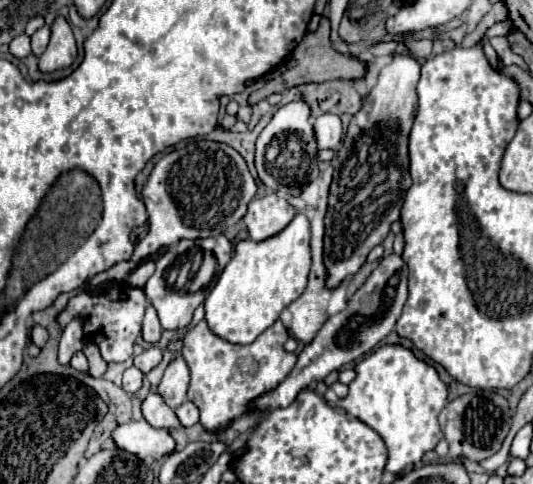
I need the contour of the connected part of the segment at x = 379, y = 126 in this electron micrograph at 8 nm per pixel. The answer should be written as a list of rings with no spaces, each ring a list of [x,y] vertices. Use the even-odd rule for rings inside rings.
[[[393,55],[391,63],[385,65],[379,73],[379,79],[375,87],[367,93],[361,109],[353,115],[343,145],[339,149],[339,159],[341,159],[341,169],[337,179],[331,183],[331,193],[329,193],[329,209],[325,215],[325,263],[329,271],[327,287],[337,287],[339,283],[345,281],[347,275],[353,275],[359,271],[359,267],[365,263],[369,251],[383,243],[387,233],[391,231],[391,225],[399,221],[401,205],[405,199],[407,189],[411,187],[411,177],[409,177],[409,157],[407,157],[407,139],[409,131],[415,119],[415,105],[417,105],[417,93],[415,85],[419,81],[419,61],[411,55]],[[373,133],[373,145],[367,149],[359,149],[359,139],[363,135]],[[359,151],[365,151],[365,157],[359,157]]]

